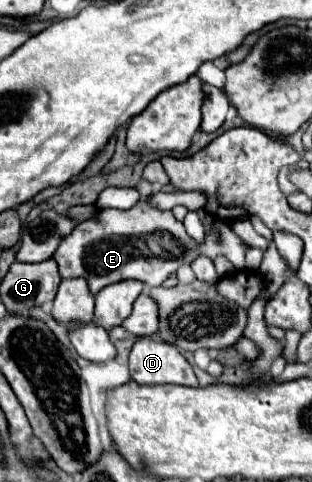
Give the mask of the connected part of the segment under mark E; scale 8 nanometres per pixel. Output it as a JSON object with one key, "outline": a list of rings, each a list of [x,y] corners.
{"outline":[[[137,202],[127,210],[99,210],[93,218],[77,224],[73,232],[61,240],[53,260],[59,264],[61,278],[85,278],[89,290],[97,294],[101,288],[127,278],[141,280],[149,288],[161,286],[169,274],[175,274],[181,266],[189,266],[197,256],[207,256],[211,260],[223,256],[237,270],[245,270],[245,250],[241,240],[225,222],[215,220],[211,230],[205,230],[205,240],[195,242],[185,232],[183,222],[173,216],[173,212]]]}

